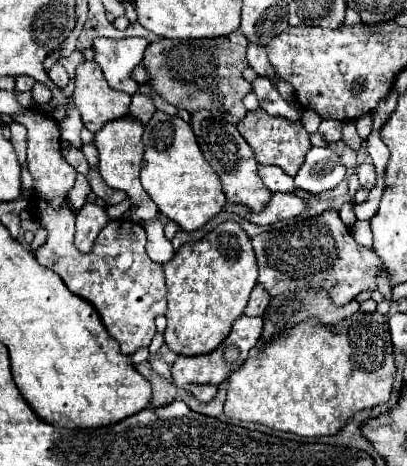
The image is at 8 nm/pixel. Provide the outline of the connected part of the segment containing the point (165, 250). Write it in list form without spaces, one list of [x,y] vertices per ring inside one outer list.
[[[149,219],[149,223],[143,223],[145,233],[147,233],[147,245],[145,245],[145,253],[152,261],[165,264],[173,259],[175,249],[163,235],[163,225],[159,225],[159,219]]]

